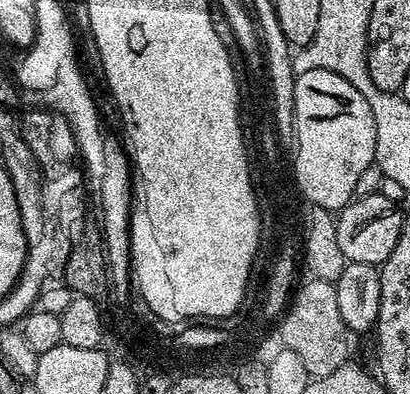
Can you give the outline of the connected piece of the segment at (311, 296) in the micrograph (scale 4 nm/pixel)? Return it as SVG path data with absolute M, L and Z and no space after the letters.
M311 278L294 291L281 321L278 323L279 338L286 349L297 352L305 364L305 372L312 378L330 376L349 361L347 338L349 331L345 320L341 320L341 308L337 308L337 292L334 282Z

